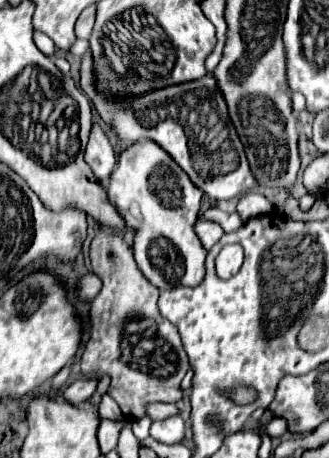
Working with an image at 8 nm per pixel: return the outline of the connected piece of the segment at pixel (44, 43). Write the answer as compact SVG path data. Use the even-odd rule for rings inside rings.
M34 33L34 43L36 43L36 47L46 55L46 57L54 57L54 43L50 41L50 37L46 37L44 33Z

